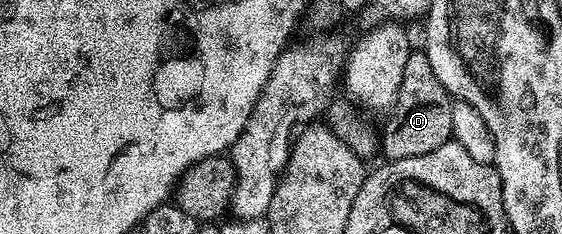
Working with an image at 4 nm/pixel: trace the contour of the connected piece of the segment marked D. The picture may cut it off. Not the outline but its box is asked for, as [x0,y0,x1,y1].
[379,49,453,160]

